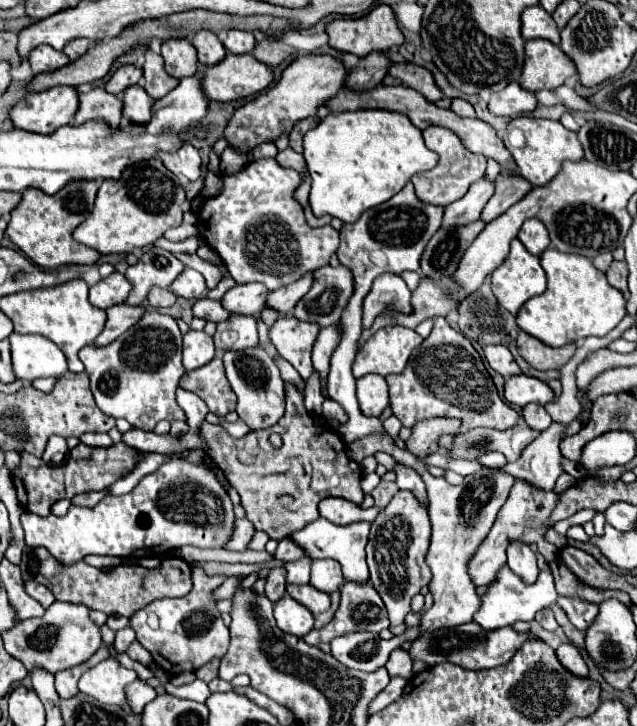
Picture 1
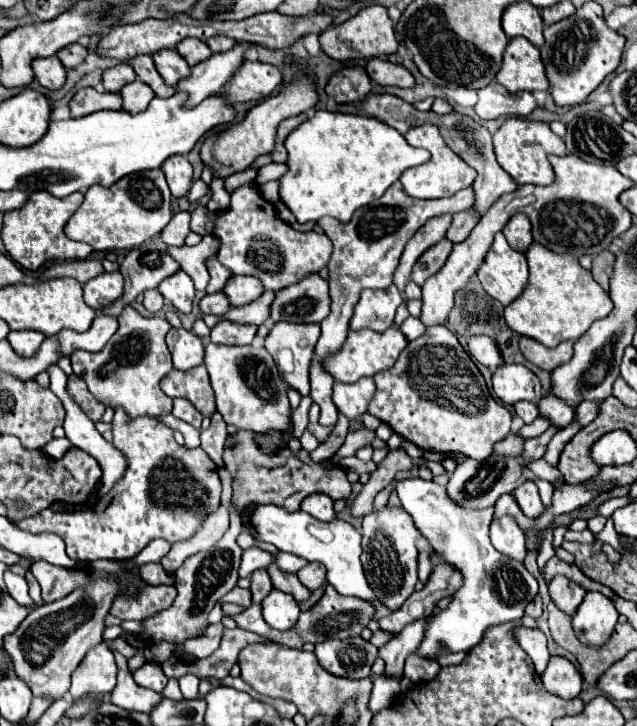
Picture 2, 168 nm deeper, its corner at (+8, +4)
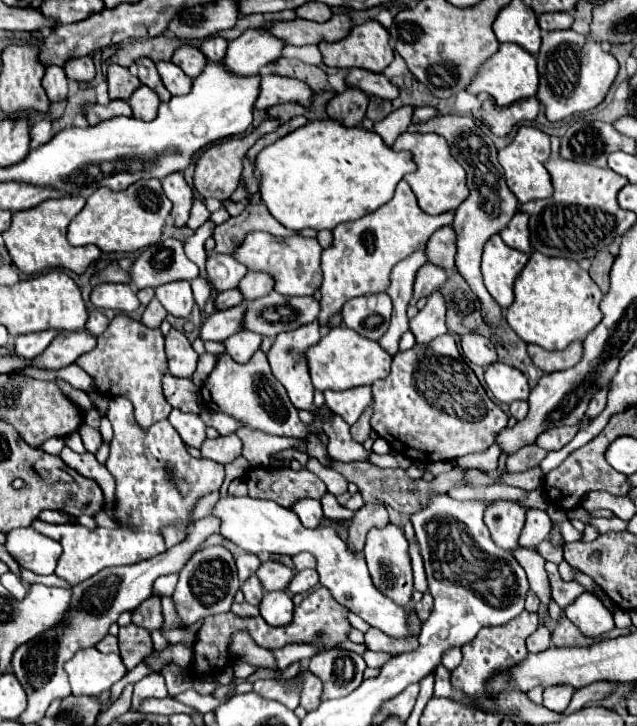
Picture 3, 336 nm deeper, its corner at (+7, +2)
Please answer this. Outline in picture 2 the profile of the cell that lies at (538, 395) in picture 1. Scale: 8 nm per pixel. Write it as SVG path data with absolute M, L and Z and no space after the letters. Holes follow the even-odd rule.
M504 363L494 369L492 389L496 397L506 405L514 405L518 401L538 403L542 399L542 387L538 377L524 365Z

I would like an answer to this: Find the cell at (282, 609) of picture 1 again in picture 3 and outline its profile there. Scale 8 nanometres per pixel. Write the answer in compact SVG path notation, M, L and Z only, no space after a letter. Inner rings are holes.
M285 591L265 593L259 609L261 609L261 617L271 627L289 625L289 621L293 619L293 601L291 601L291 595Z

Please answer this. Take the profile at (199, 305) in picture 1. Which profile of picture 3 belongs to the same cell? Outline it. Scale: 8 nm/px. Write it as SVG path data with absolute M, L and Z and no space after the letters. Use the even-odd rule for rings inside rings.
M229 289L229 291L223 291L217 295L215 299L215 309L221 311L221 309L229 309L229 307L235 307L235 305L241 305L243 303L243 297L237 289Z

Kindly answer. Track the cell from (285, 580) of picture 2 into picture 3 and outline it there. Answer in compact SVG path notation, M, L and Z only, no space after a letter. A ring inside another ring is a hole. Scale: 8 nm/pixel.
M263 561L257 571L257 577L261 579L265 591L287 591L293 575L293 569L277 561Z

